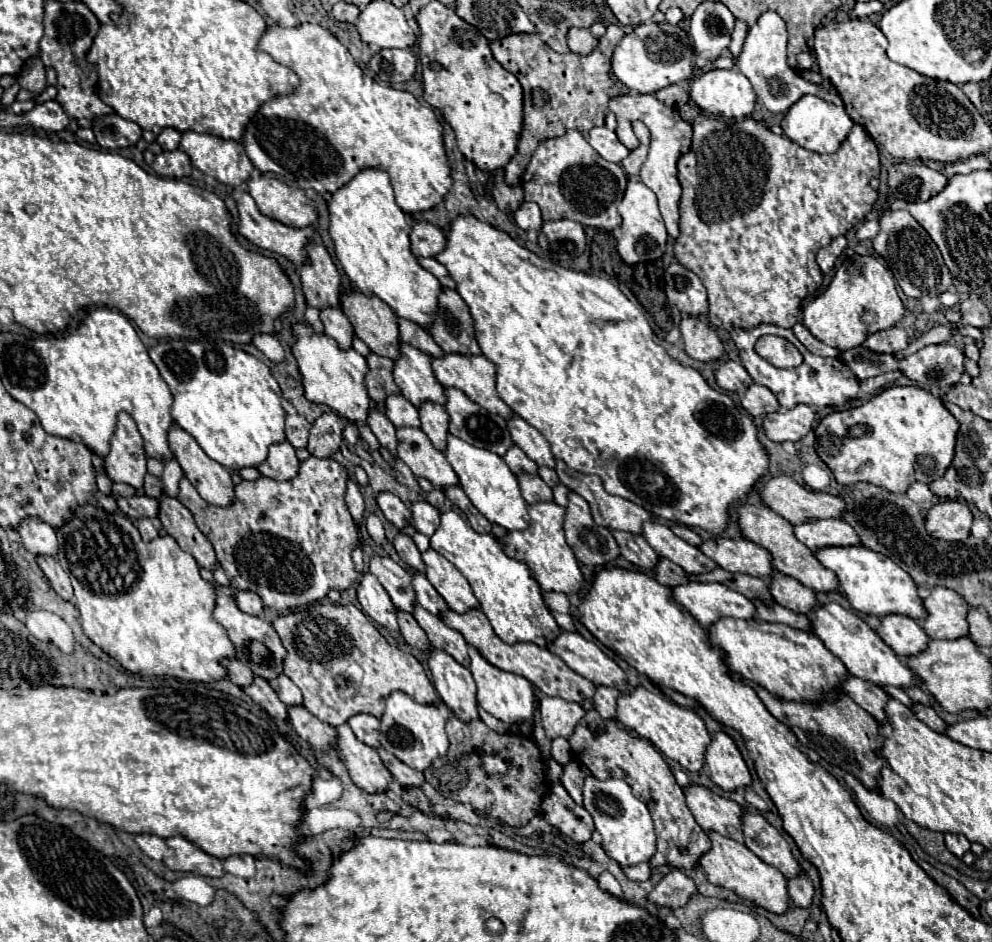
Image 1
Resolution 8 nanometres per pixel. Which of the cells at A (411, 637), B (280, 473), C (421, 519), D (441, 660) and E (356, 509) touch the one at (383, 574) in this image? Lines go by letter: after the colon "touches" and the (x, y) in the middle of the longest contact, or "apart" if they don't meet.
A: touches (403, 609)
B: apart
C: apart
D: apart
E: apart

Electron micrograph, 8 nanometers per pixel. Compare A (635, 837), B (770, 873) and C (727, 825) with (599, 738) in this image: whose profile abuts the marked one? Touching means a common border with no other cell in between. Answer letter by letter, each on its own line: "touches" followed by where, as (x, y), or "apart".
A: touches (637, 799)
B: touches (708, 849)
C: touches (691, 811)

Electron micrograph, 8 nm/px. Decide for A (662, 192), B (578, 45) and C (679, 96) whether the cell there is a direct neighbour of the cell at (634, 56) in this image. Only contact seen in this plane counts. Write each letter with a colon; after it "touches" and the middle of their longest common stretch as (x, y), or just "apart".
A: touches (642, 93)
B: apart
C: touches (668, 85)

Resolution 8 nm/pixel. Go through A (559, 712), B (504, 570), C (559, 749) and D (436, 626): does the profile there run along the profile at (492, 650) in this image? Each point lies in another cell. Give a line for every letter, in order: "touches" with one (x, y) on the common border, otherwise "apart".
A: touches (561, 697)
B: touches (501, 638)
C: apart
D: touches (454, 629)

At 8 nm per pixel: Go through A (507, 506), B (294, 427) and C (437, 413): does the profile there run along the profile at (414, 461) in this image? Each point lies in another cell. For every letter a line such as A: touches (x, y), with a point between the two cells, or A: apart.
A: touches (451, 467)
B: apart
C: touches (430, 441)

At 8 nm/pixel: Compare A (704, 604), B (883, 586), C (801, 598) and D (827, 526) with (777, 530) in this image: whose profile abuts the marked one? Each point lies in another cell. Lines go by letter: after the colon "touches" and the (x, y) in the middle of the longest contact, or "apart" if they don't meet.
A: apart
B: touches (827, 569)
C: touches (798, 580)
D: touches (801, 541)

